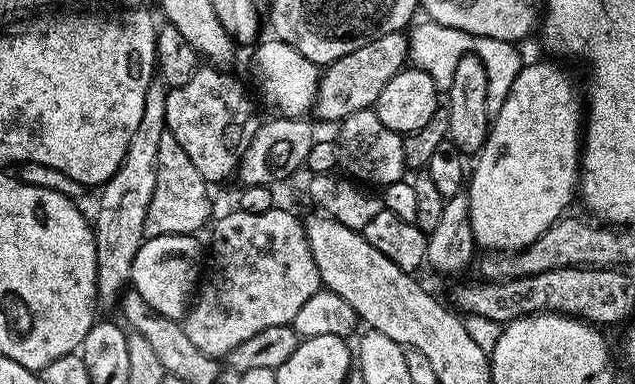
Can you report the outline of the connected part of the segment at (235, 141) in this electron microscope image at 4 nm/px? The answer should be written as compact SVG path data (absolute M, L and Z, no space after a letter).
M209 63L203 64L194 72L192 79L183 85L175 85L166 94L166 131L176 135L176 143L184 147L188 159L192 159L196 171L207 183L226 181L233 178L242 162L242 156L248 151L252 139L260 124L260 116L254 110L254 101L246 94L246 89L236 78L222 67Z

